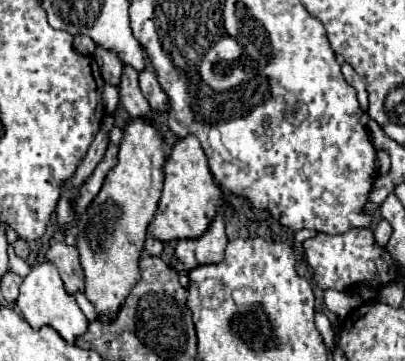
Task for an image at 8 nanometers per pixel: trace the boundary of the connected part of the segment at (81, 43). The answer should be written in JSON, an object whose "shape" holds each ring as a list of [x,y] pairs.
{"shape":[[[77,35],[75,41],[73,41],[73,45],[83,55],[93,55],[93,51],[95,51],[95,43],[89,37],[85,37],[85,35]]]}

